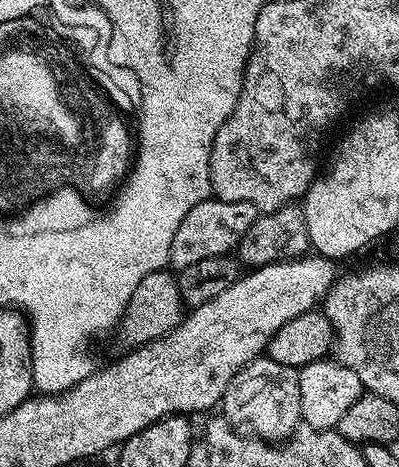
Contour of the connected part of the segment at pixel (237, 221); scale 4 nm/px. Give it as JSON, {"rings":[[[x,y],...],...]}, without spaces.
{"rings":[[[215,196],[205,198],[203,202],[190,208],[190,212],[186,212],[186,220],[182,220],[182,224],[178,224],[178,232],[174,232],[168,257],[171,269],[179,272],[190,268],[190,264],[198,264],[198,260],[232,254],[239,247],[242,236],[250,232],[250,224],[254,224],[257,216],[254,204],[231,202]]]}

